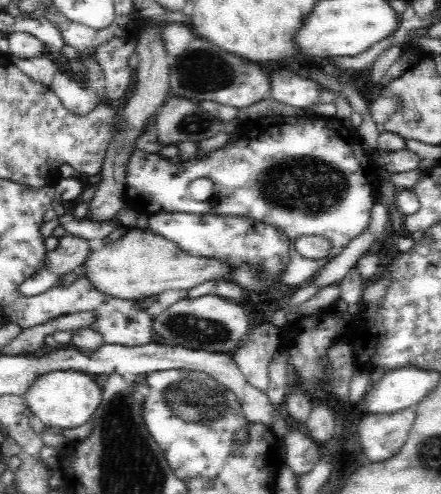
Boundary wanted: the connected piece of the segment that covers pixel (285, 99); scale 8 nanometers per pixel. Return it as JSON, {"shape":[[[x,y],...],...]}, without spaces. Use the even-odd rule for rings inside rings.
{"shape":[[[272,70],[267,74],[269,92],[277,102],[303,108],[314,104],[319,96],[320,85],[303,76],[286,70]]]}

